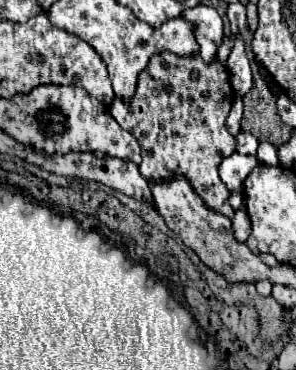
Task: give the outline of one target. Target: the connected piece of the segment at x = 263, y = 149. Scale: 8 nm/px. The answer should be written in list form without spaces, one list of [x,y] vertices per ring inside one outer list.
[[[262,142],[258,146],[258,152],[256,152],[256,158],[262,162],[262,164],[268,164],[268,166],[278,166],[280,160],[278,160],[278,148],[270,142]]]

